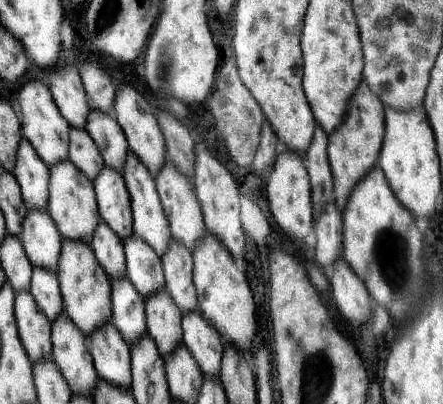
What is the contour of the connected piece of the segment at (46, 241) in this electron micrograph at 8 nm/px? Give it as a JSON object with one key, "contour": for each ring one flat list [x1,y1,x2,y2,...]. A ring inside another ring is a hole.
{"contour":[[27,209,19,233,20,243,32,265,58,272,62,237,47,209]]}

